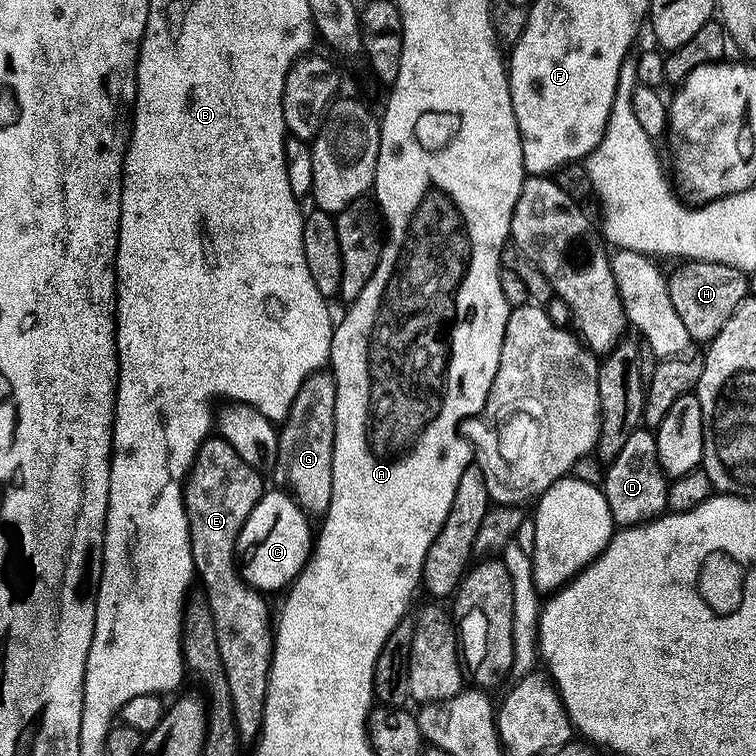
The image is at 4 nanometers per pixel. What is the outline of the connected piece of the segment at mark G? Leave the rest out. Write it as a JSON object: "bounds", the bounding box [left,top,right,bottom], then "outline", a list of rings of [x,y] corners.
{"bounds":[280,371,338,515],"outline":[[[331,371],[315,372],[298,394],[280,432],[280,463],[284,480],[297,504],[309,514],[328,515],[334,486],[334,446],[338,390]]]}

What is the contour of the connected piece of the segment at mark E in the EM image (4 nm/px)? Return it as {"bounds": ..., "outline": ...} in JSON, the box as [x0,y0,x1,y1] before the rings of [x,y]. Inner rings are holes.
{"bounds":[184,438,276,746],"outline":[[[209,438],[201,445],[184,485],[184,509],[188,511],[188,529],[196,575],[199,583],[204,583],[203,595],[214,618],[214,626],[218,634],[218,650],[222,654],[222,664],[226,670],[226,678],[230,682],[230,694],[234,702],[234,716],[240,731],[240,739],[249,746],[259,741],[260,731],[264,729],[266,698],[272,673],[272,651],[276,648],[274,612],[268,609],[268,604],[264,601],[267,599],[244,579],[238,567],[240,535],[250,514],[254,514],[258,502],[266,491],[266,485],[260,476],[263,475],[257,469],[246,466],[246,462],[242,462],[234,446],[230,446],[223,438]]]}

